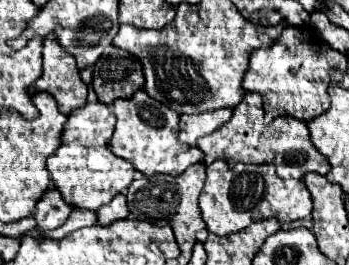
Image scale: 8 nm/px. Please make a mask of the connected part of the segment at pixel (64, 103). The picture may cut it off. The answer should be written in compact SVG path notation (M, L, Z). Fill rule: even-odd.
M45 39L43 43L43 75L29 87L29 93L37 91L51 93L63 115L69 115L73 109L87 103L87 85L81 81L75 59L59 49L55 39Z

